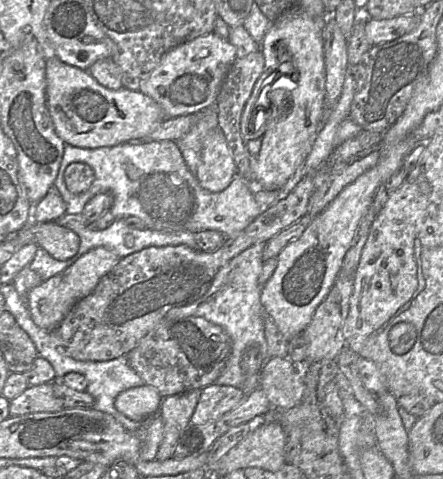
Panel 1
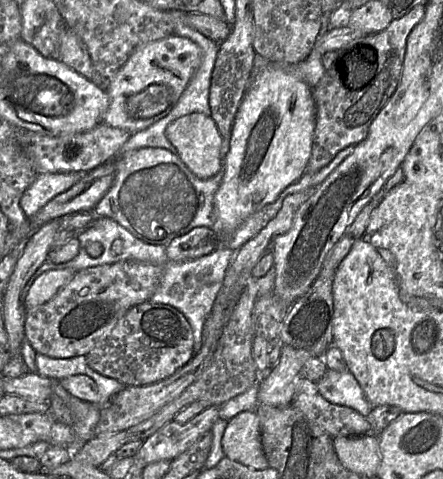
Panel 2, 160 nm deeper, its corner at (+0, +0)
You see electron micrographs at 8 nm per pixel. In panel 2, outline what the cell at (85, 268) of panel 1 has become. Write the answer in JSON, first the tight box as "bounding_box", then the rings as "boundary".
{"bounding_box":[25,268,76,310],"boundary":[[[65,268],[49,270],[32,284],[25,299],[26,310],[36,308],[50,300],[74,276],[76,270]]]}

